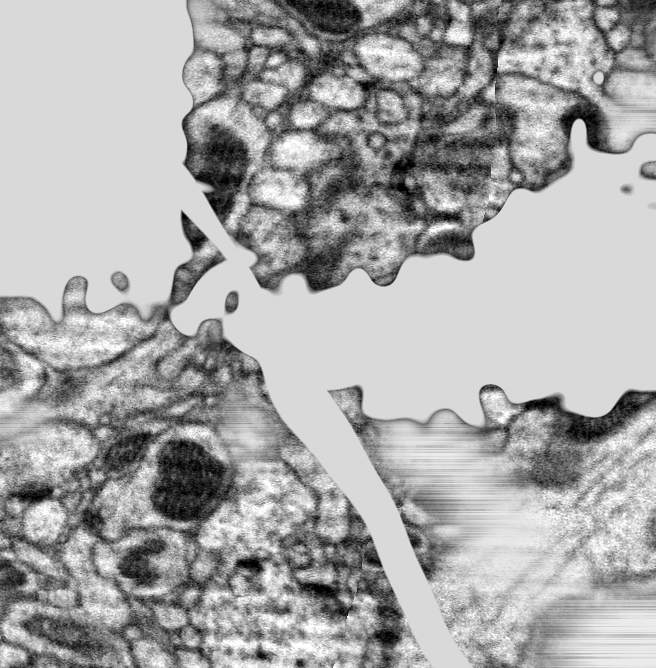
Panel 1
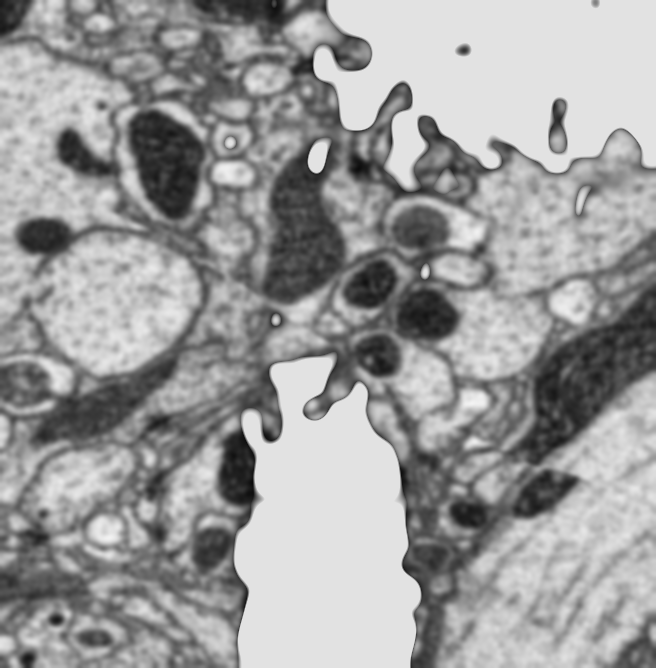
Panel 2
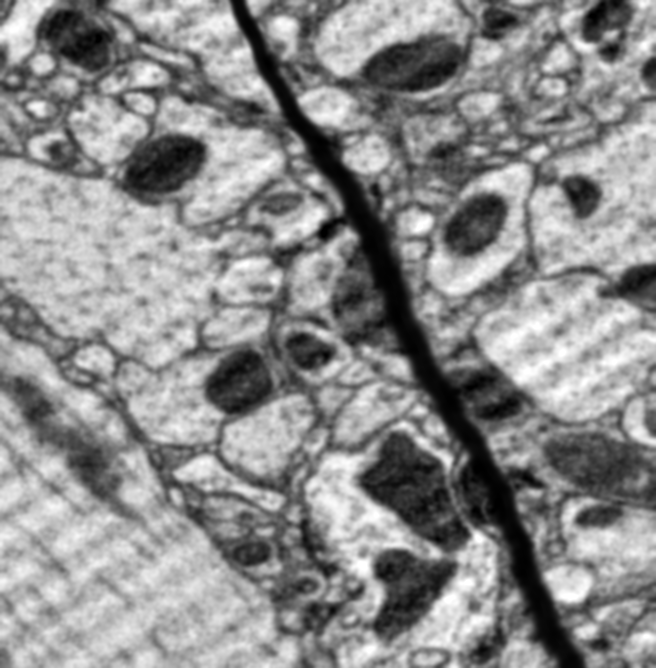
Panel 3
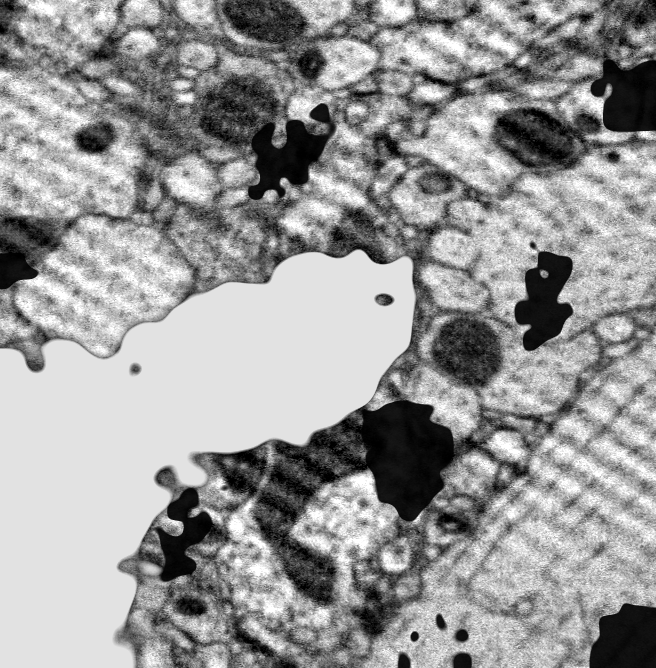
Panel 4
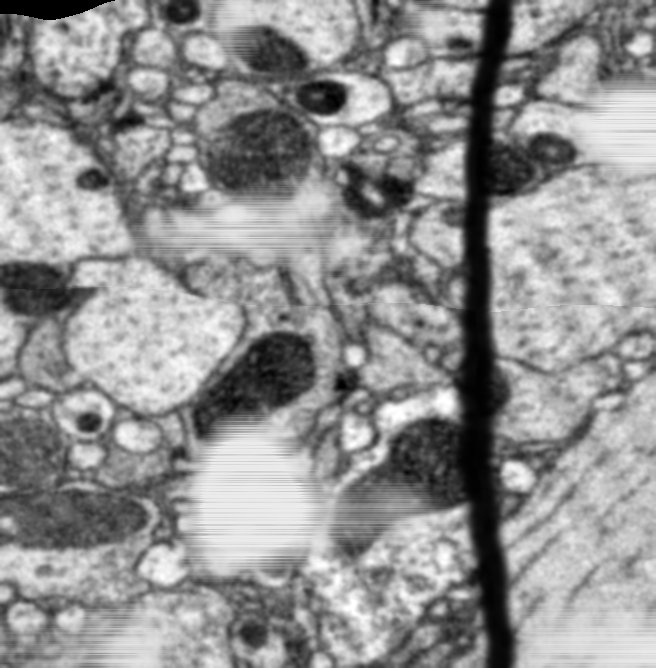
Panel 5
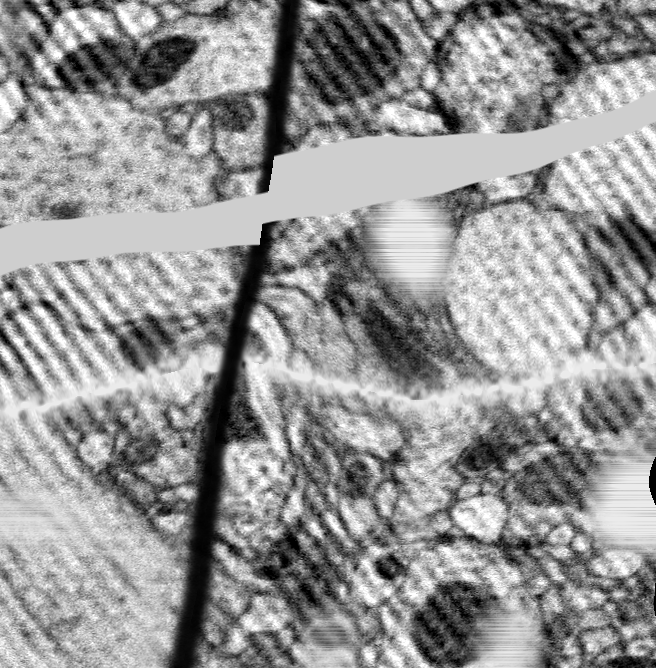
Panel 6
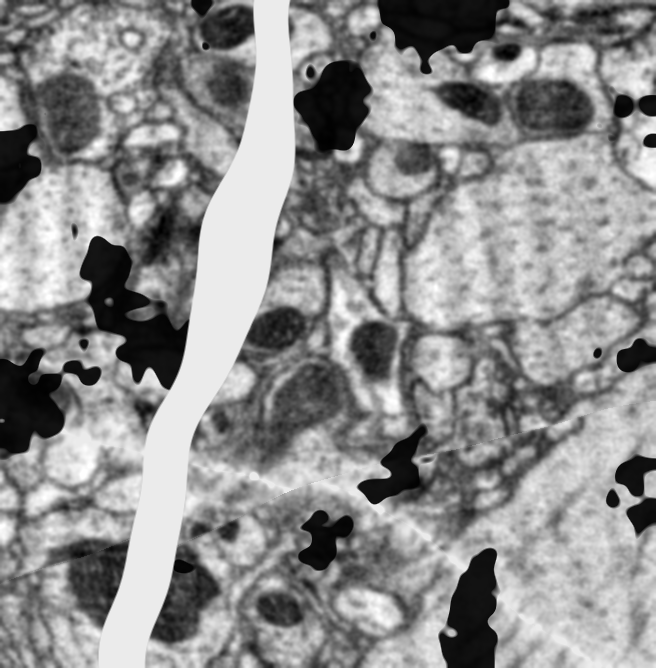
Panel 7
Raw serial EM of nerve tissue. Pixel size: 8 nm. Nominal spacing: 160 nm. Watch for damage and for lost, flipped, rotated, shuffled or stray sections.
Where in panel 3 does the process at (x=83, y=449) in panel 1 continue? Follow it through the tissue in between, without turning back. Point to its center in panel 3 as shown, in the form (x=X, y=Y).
(x=634, y=549)

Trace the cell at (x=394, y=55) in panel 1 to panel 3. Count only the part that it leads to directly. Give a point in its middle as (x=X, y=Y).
(x=329, y=106)

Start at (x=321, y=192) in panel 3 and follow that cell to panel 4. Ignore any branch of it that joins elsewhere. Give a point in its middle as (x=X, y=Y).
(x=389, y=174)

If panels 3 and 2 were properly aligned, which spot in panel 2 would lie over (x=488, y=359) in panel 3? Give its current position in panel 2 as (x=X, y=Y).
(x=182, y=307)

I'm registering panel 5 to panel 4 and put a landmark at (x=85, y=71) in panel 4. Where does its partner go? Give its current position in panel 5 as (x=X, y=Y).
(x=99, y=112)

